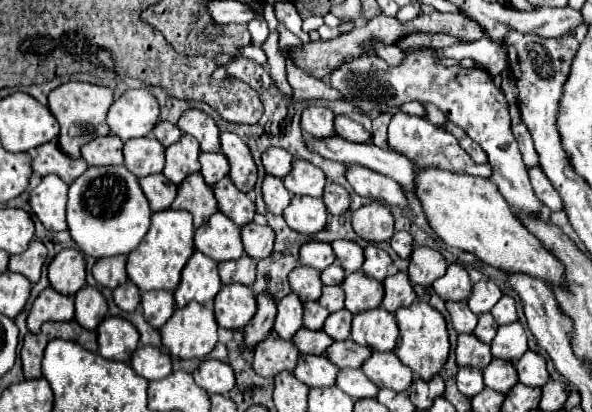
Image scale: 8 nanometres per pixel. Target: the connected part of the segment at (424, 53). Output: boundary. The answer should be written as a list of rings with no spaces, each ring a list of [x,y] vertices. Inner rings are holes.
[[[410,48],[404,52],[404,60],[392,66],[376,56],[362,54],[348,62],[342,62],[328,74],[328,84],[336,88],[344,100],[354,104],[362,114],[376,118],[382,112],[394,112],[404,102],[430,102],[442,110],[450,122],[460,126],[480,148],[488,154],[492,166],[492,182],[502,192],[512,210],[526,214],[542,214],[542,202],[534,196],[528,180],[528,168],[522,162],[522,154],[510,132],[508,102],[500,88],[494,86],[492,76],[480,68],[442,66],[432,48]]]

